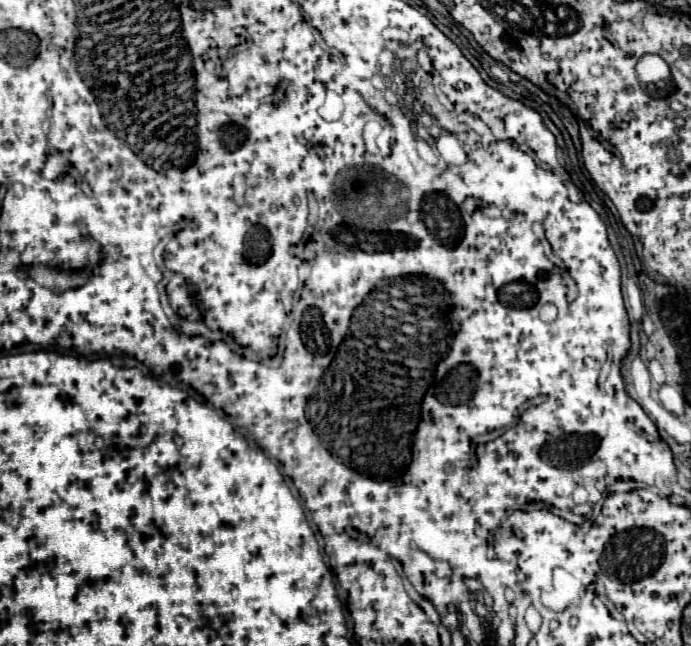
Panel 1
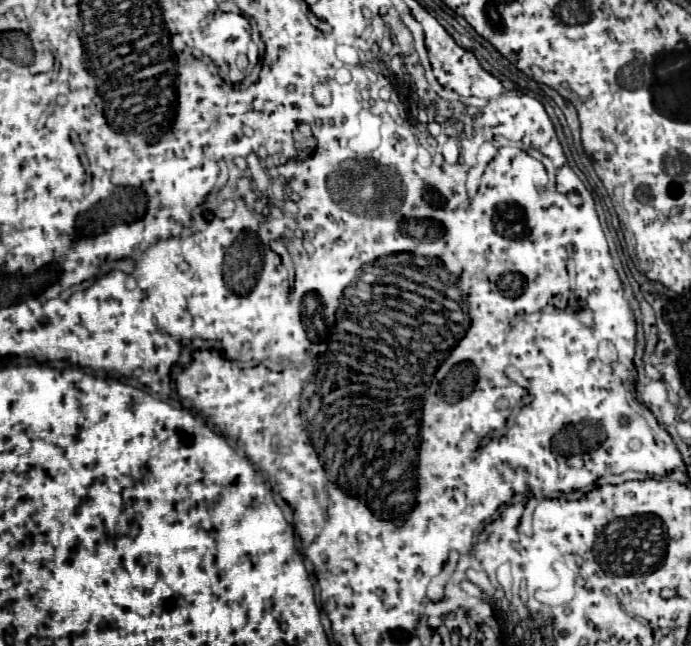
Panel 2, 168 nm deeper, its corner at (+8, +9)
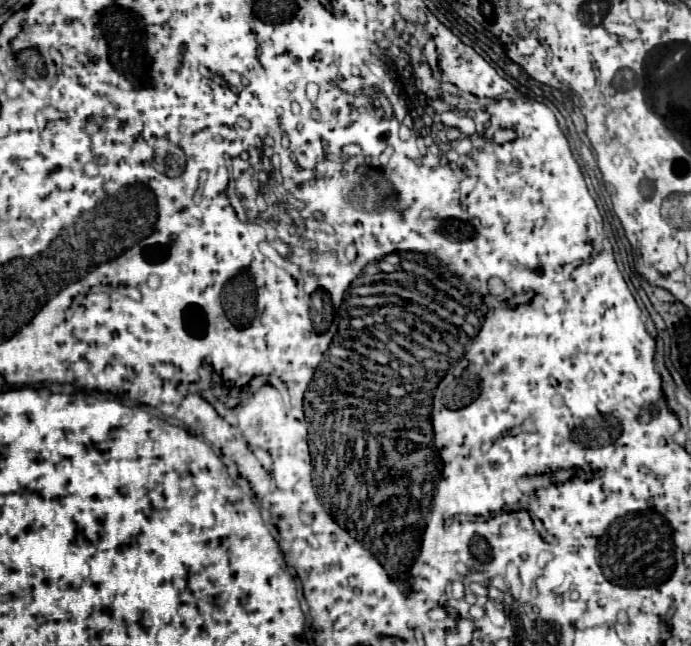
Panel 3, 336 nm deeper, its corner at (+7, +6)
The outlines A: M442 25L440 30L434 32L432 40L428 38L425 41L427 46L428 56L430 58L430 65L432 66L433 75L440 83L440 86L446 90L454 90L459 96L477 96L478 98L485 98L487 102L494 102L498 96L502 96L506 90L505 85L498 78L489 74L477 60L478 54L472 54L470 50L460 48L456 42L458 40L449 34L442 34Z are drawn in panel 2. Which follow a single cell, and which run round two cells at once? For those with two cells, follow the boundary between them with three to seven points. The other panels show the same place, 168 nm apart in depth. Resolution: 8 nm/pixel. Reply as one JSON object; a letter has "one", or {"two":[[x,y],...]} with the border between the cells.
{"A":"one"}

